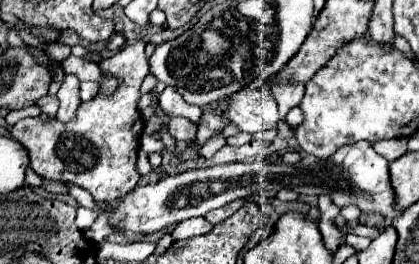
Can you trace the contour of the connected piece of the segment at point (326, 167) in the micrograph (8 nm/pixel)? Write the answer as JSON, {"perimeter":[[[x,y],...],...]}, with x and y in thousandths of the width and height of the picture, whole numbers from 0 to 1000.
{"perimeter":[[[852,534],[842,549],[828,549],[823,564],[809,564],[800,587],[761,602],[742,625],[680,625],[671,610],[537,617],[403,663],[394,678],[379,678],[370,701],[332,701],[279,777],[270,845],[294,837],[294,875],[303,883],[308,913],[317,913],[327,883],[370,883],[437,830],[489,814],[561,754],[589,754],[594,739],[647,716],[695,716],[718,739],[780,739],[804,784],[852,777],[866,807],[900,814],[914,837],[938,837],[957,814],[957,799],[943,792],[943,723],[933,701],[928,610],[890,564],[890,542]]]}

